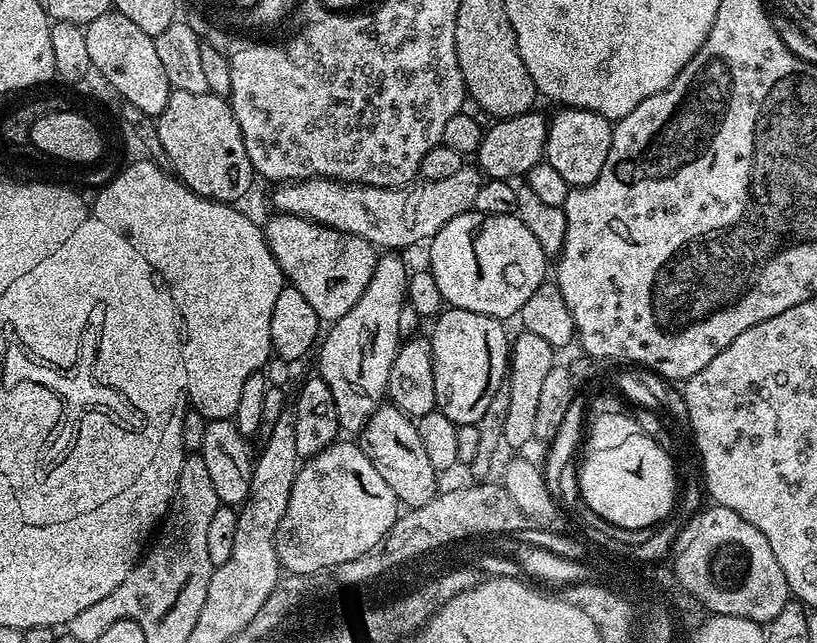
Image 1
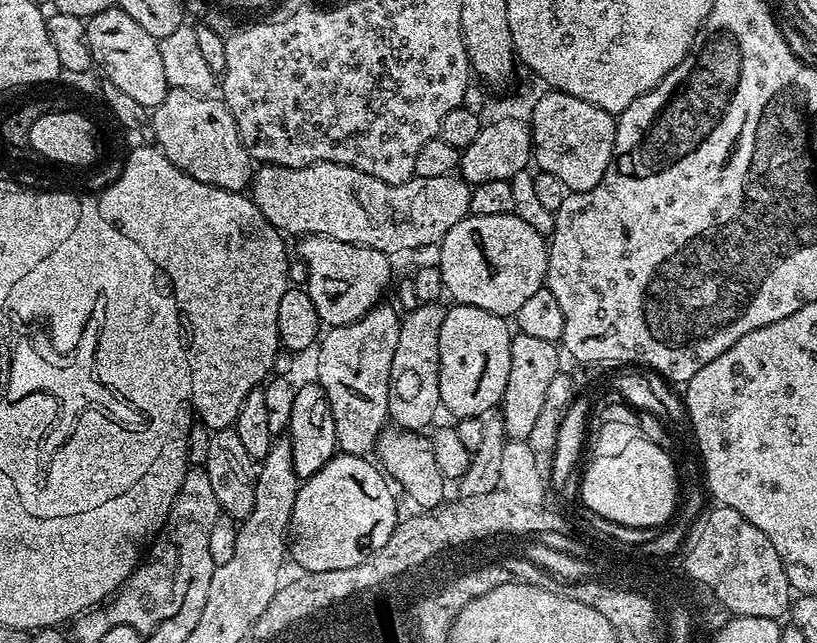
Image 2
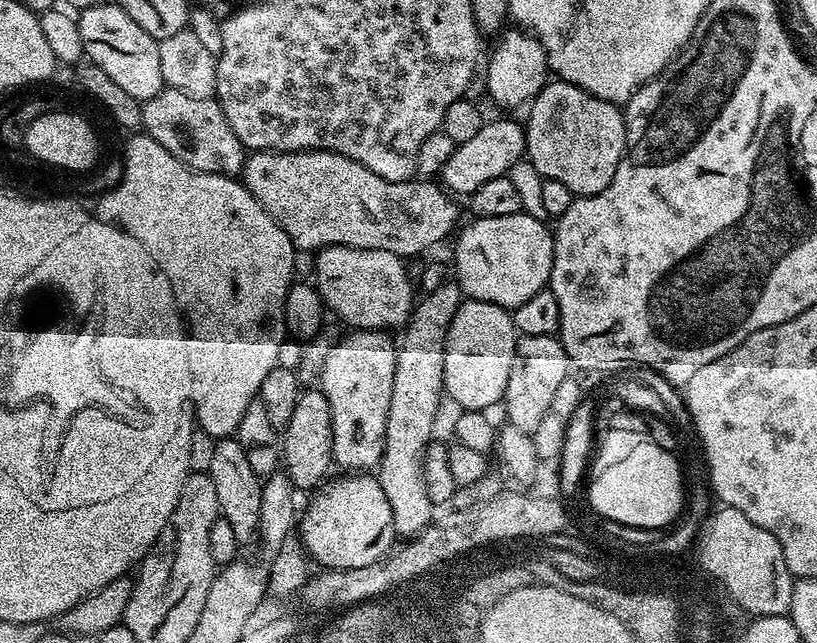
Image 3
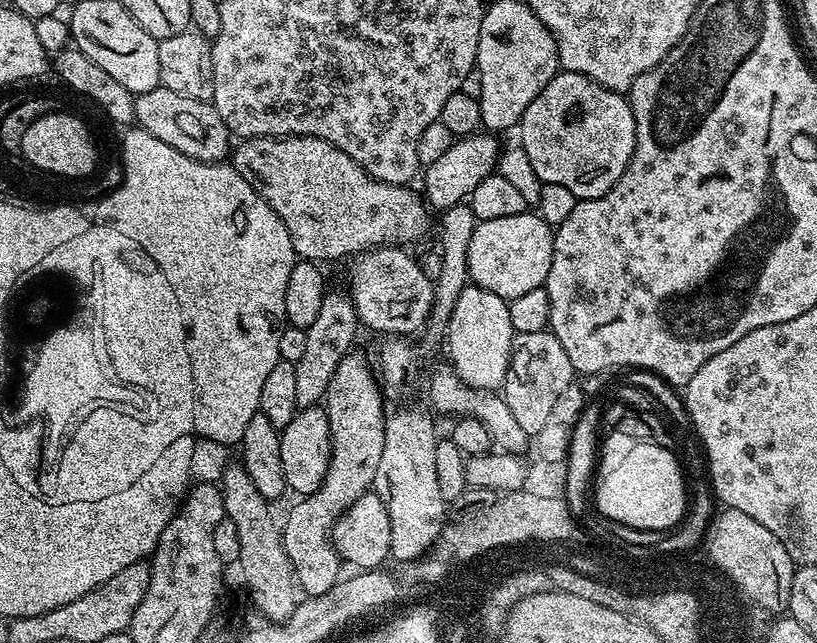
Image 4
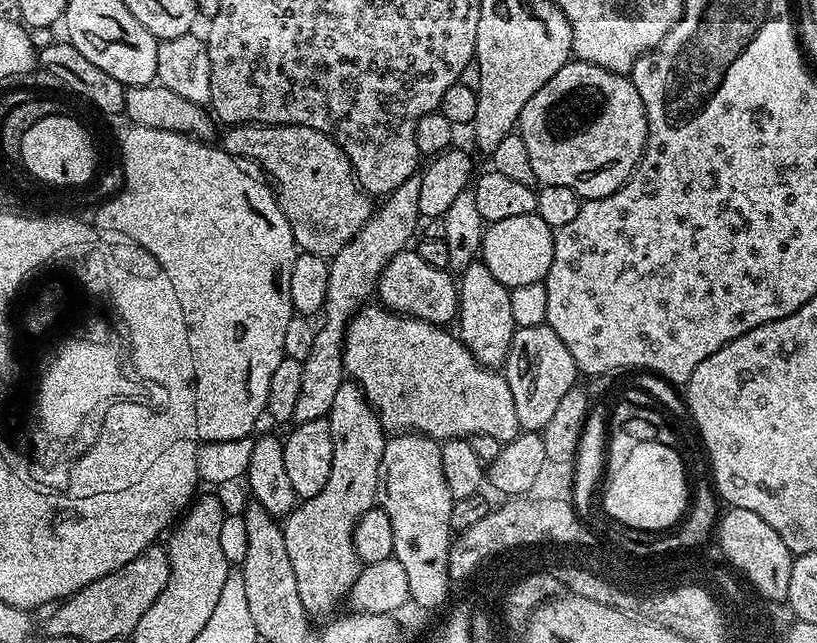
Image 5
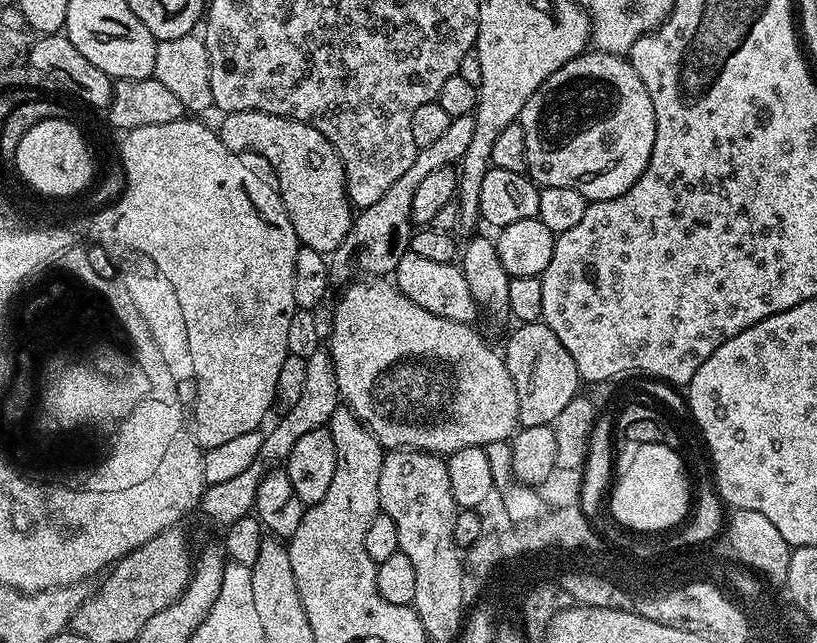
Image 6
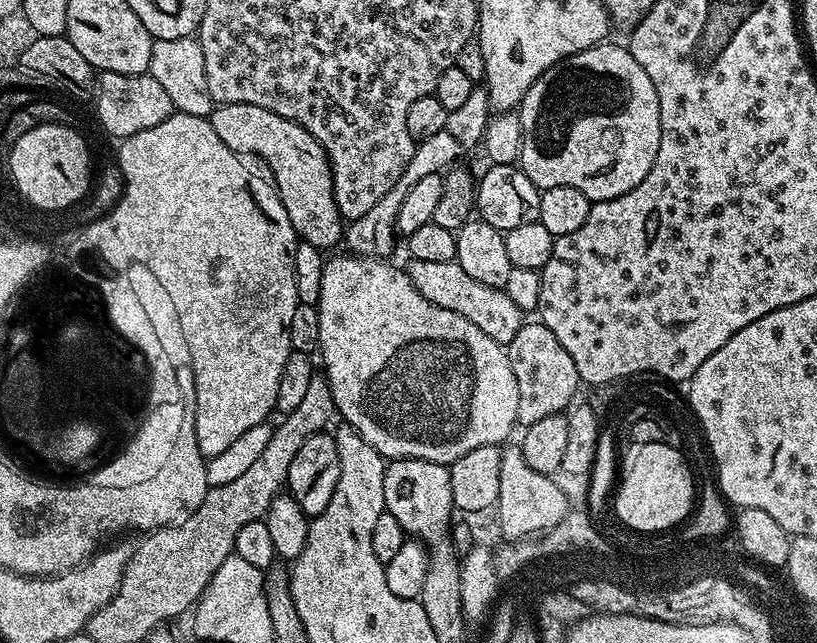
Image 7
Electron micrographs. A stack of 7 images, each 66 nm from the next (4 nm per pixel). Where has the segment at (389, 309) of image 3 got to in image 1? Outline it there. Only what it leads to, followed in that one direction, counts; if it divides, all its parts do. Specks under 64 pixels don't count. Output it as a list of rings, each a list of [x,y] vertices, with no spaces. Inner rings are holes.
[[[272,214],[268,224],[263,225],[263,230],[266,242],[278,262],[278,266],[284,271],[285,281],[291,287],[296,288],[298,294],[302,294],[302,298],[306,298],[306,302],[310,302],[310,306],[314,306],[314,314],[318,314],[321,321],[335,322],[352,309],[358,302],[358,298],[362,298],[362,290],[366,290],[378,259],[377,249],[373,248],[370,242],[366,242],[354,234],[346,234],[316,224],[313,220],[307,220],[301,216]]]

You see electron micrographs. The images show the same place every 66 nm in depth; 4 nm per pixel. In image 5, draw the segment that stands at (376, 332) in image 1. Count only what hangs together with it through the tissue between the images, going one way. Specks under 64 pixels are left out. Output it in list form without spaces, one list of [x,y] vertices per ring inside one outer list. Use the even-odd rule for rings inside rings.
[[[355,382],[338,386],[334,406],[326,417],[334,442],[334,462],[326,486],[308,500],[300,500],[296,509],[283,517],[282,529],[286,551],[297,574],[298,593],[302,606],[309,613],[320,612],[328,600],[348,594],[362,569],[362,561],[352,545],[356,524],[376,504],[378,466],[386,433],[364,392]]]

